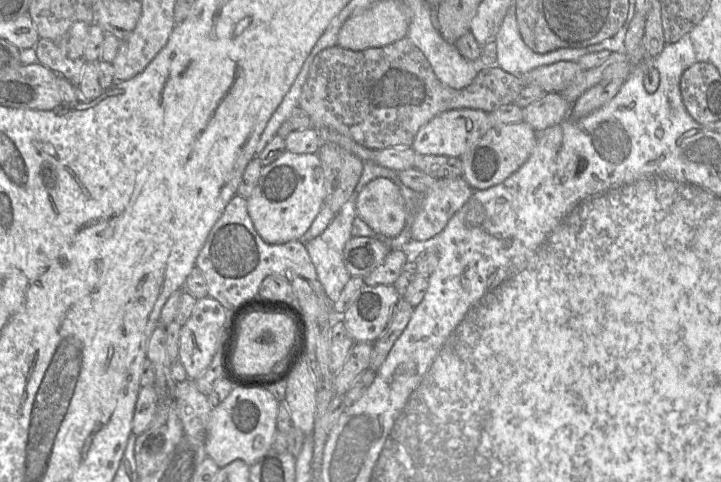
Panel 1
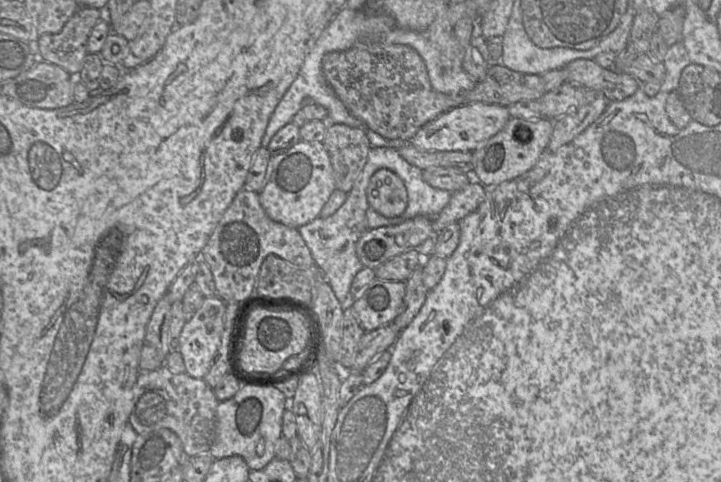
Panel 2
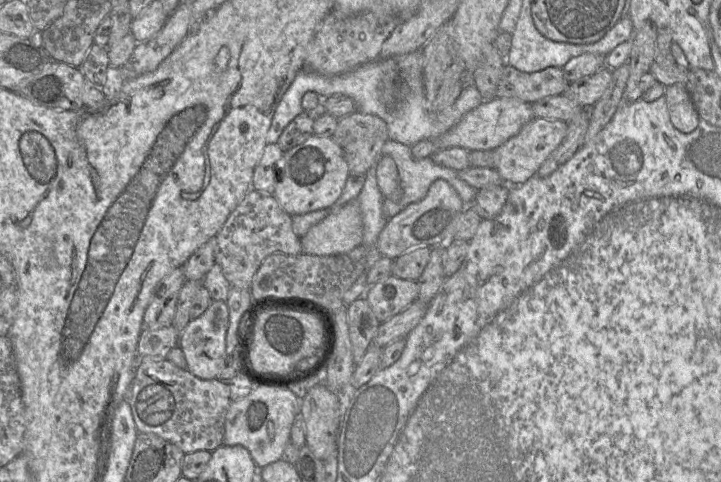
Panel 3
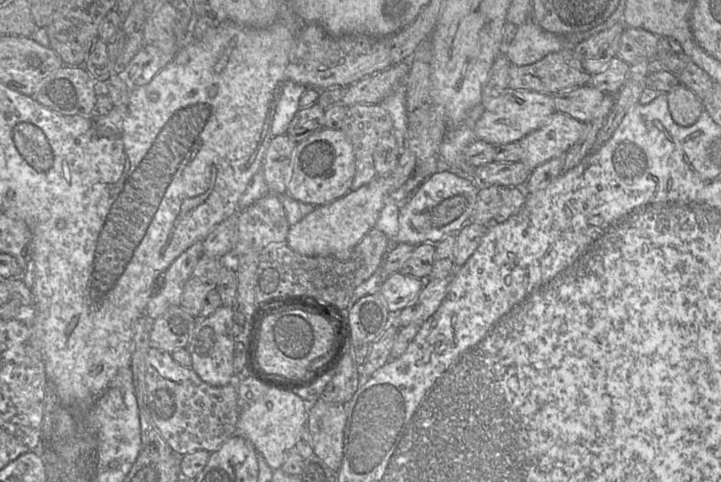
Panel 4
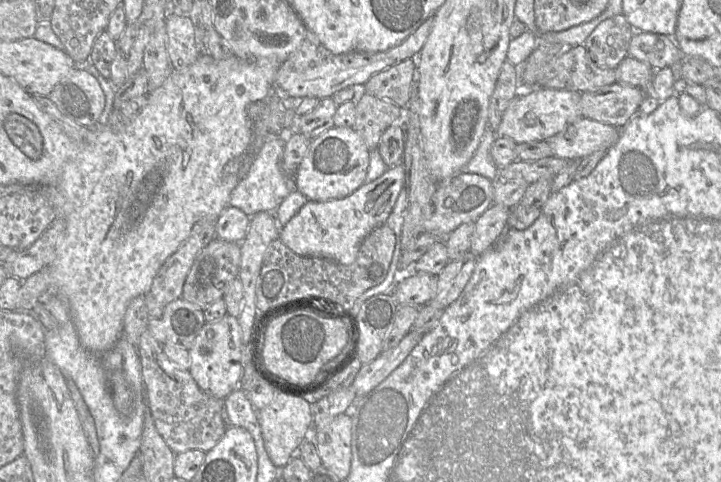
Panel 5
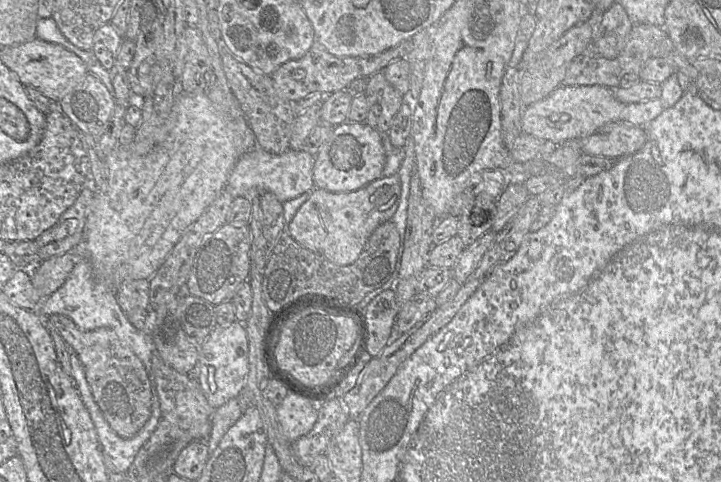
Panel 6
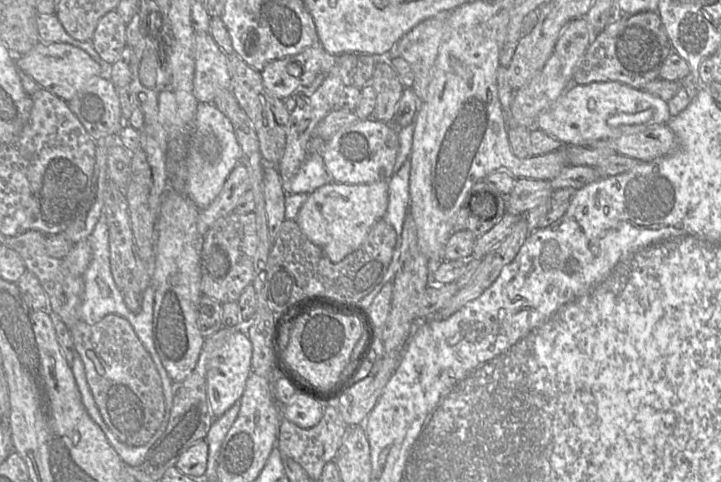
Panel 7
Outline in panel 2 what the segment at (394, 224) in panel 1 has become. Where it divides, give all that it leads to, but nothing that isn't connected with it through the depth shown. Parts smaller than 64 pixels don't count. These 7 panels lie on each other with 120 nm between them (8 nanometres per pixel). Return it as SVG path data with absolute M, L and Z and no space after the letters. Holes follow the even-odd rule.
M382 168L370 179L367 188L369 206L387 218L403 215L408 204L408 193L402 178Z

